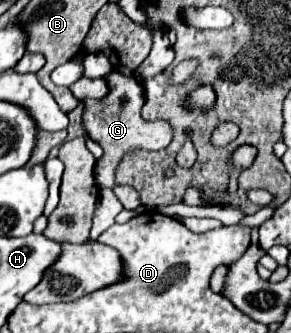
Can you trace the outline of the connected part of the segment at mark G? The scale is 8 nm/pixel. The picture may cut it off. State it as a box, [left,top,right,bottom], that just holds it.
[84,70,172,210]

